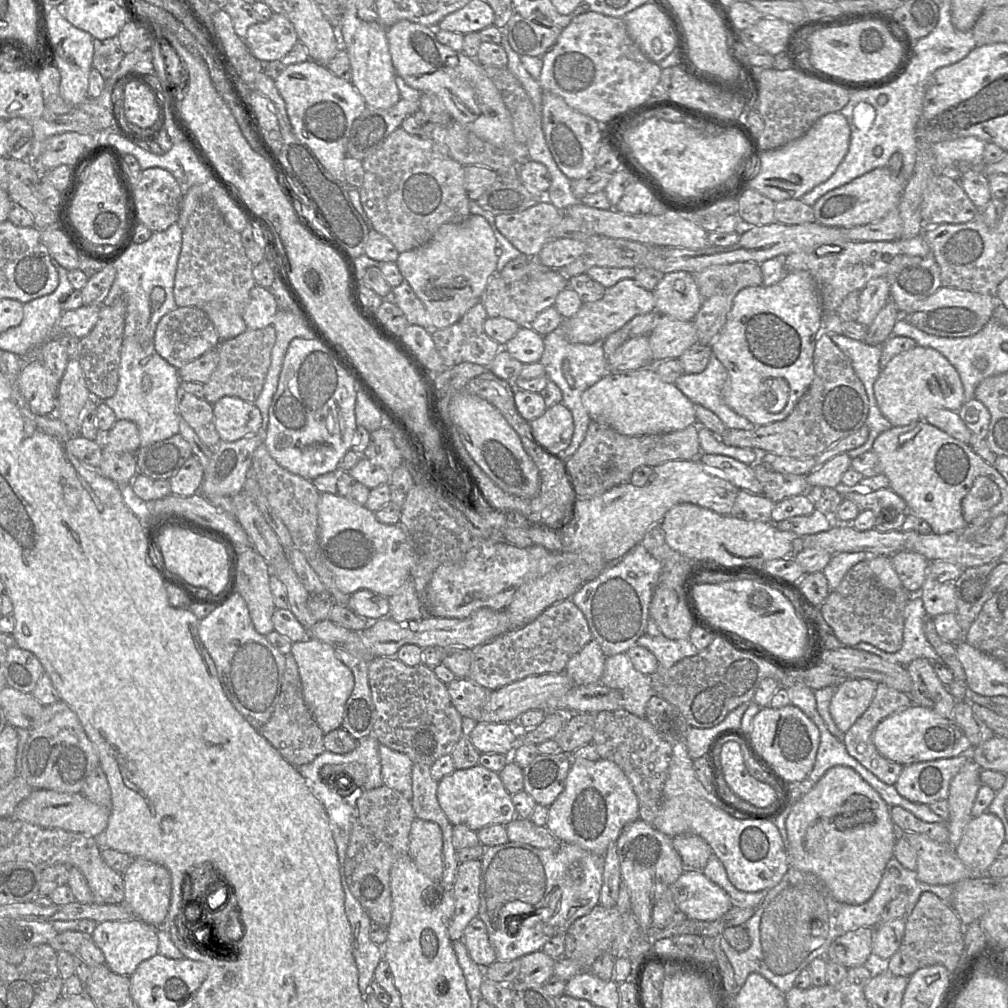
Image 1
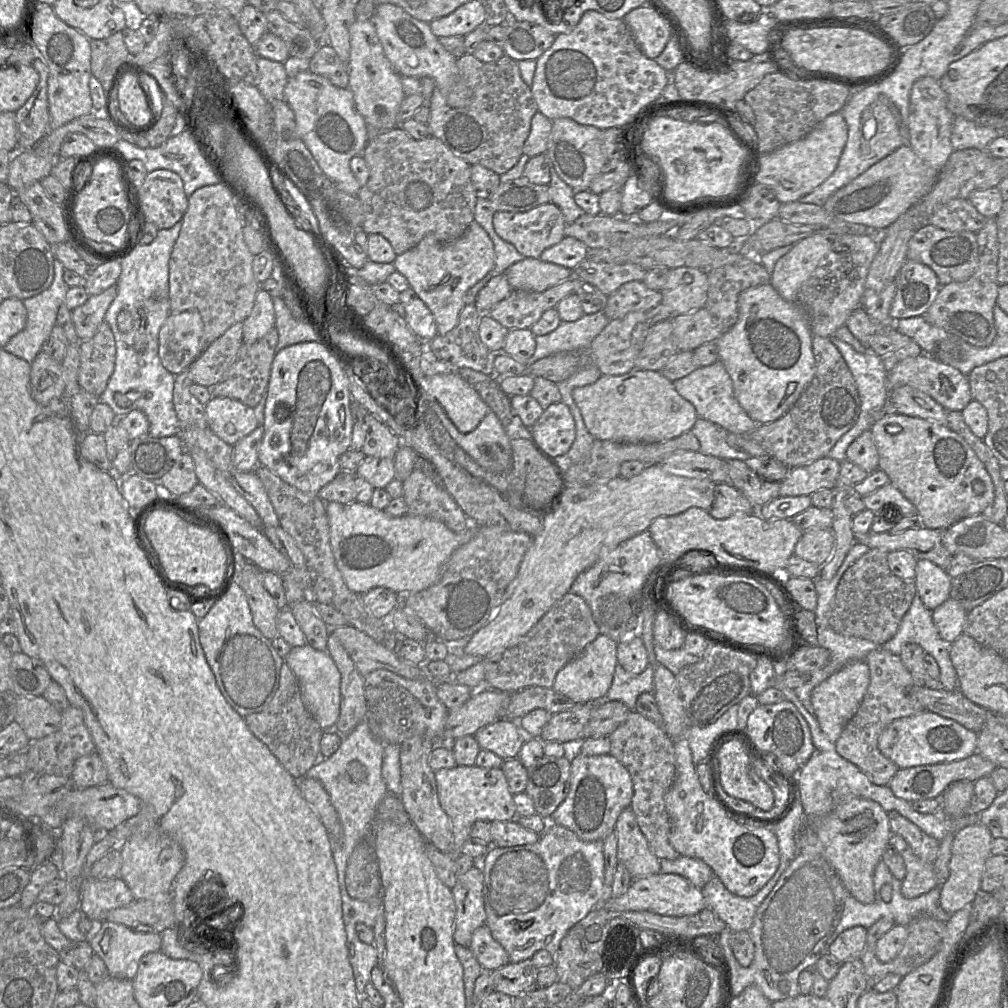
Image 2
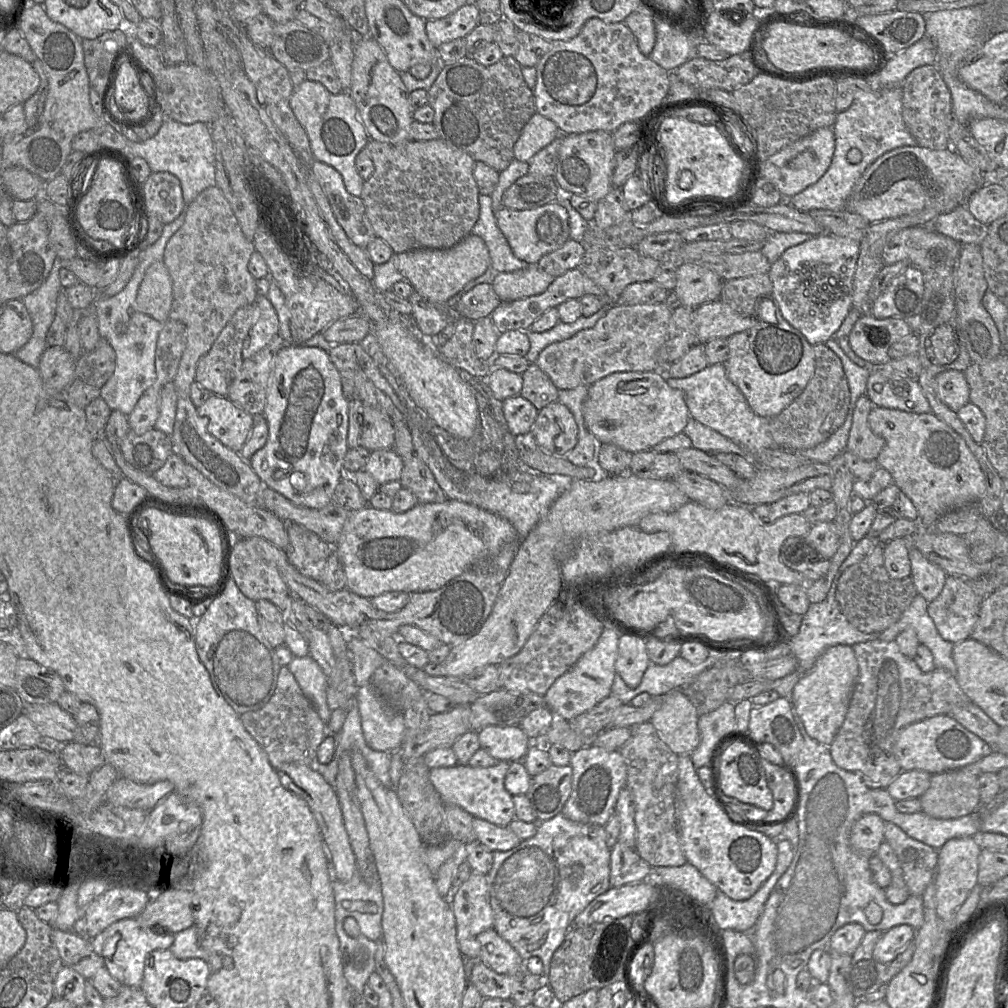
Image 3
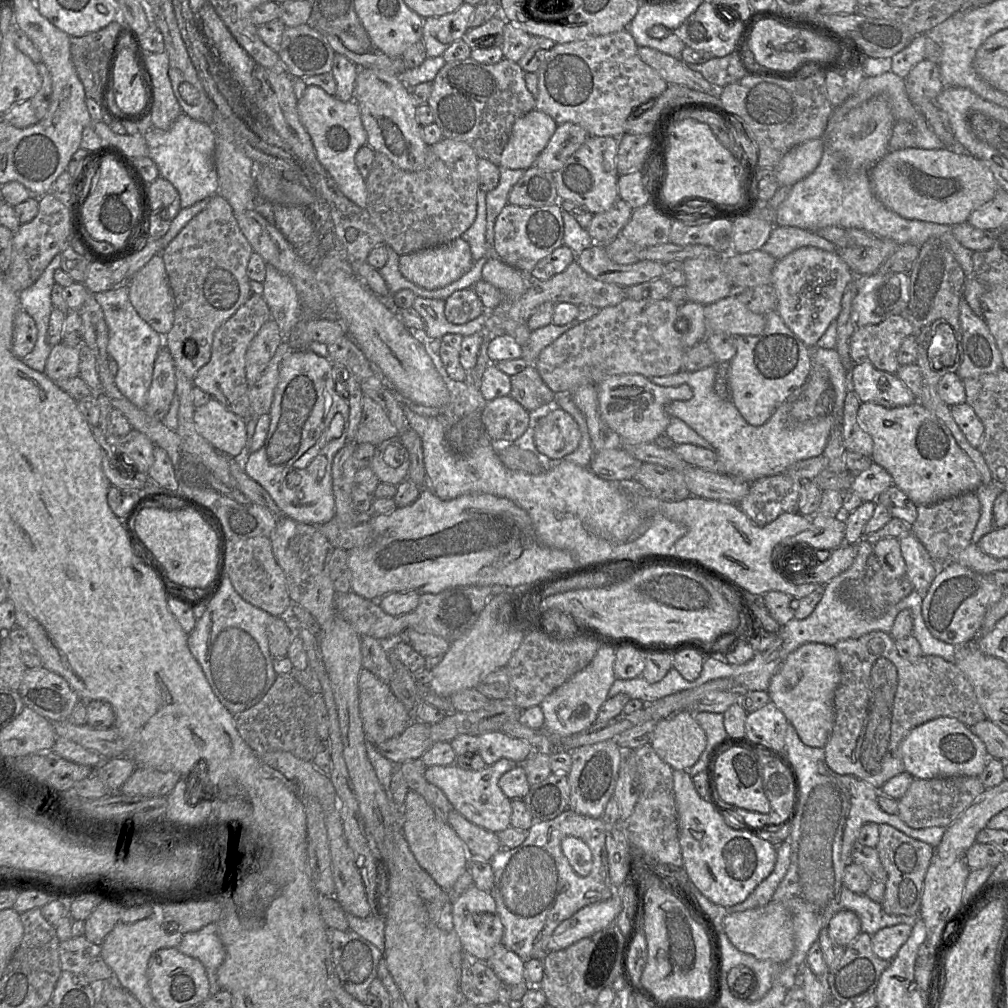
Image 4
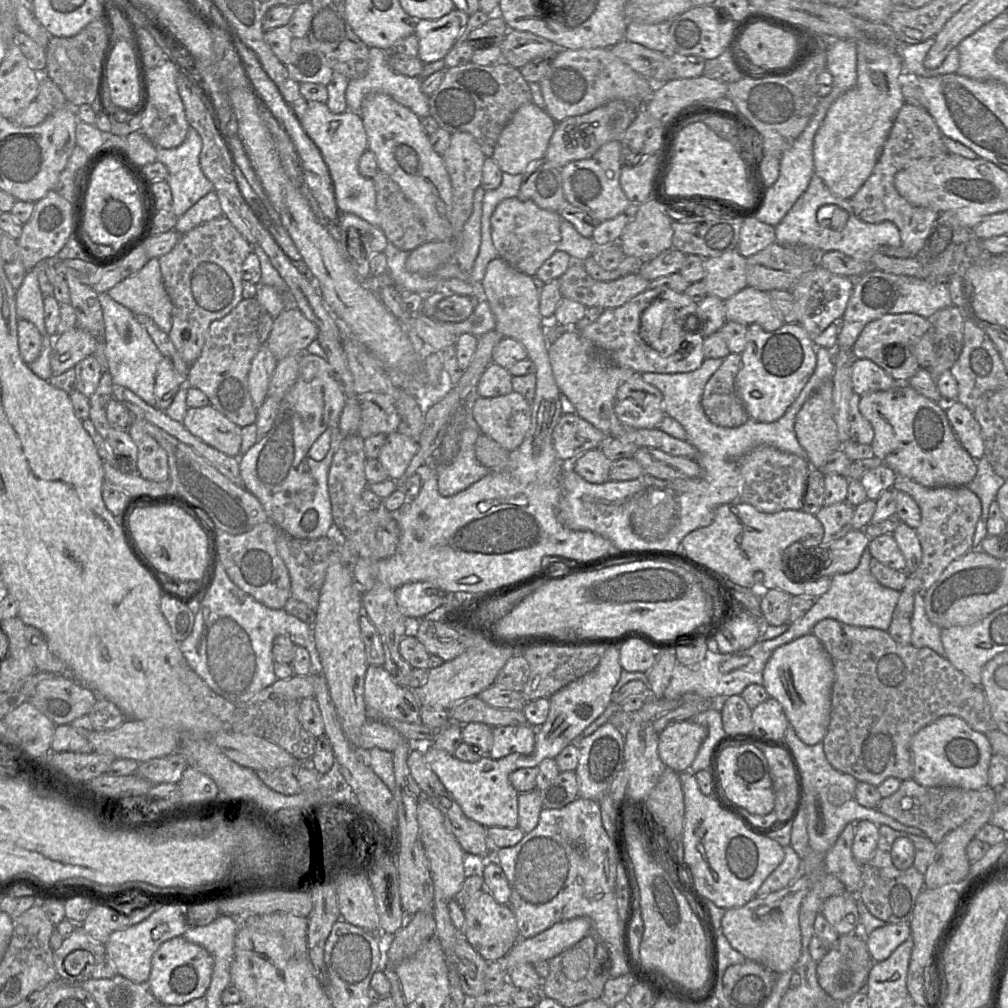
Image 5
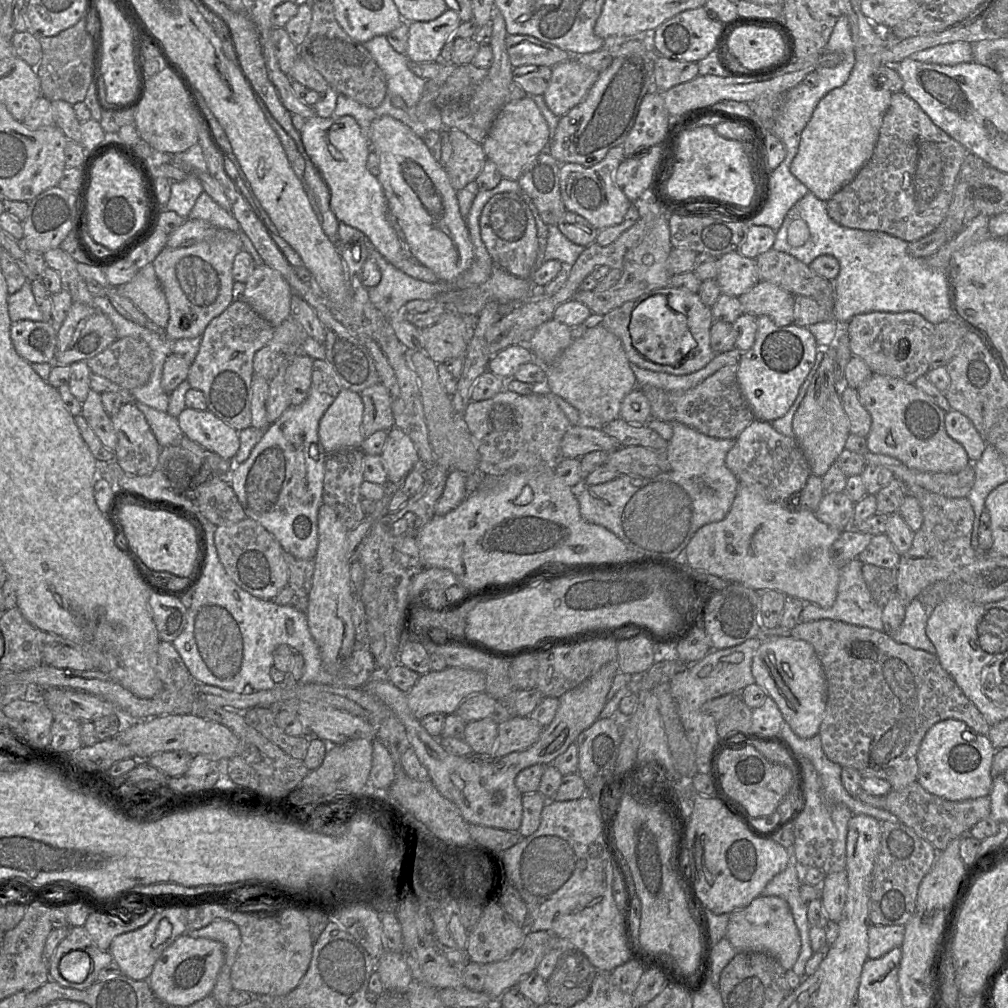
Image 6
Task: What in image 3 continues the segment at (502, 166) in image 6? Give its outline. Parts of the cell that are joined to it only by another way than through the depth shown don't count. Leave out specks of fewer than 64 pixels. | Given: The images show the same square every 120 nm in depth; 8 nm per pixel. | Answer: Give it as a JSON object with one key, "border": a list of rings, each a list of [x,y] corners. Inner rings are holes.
{"border":[[[535,113],[523,127],[513,152],[514,159],[529,160],[560,135],[557,125],[539,113]]]}

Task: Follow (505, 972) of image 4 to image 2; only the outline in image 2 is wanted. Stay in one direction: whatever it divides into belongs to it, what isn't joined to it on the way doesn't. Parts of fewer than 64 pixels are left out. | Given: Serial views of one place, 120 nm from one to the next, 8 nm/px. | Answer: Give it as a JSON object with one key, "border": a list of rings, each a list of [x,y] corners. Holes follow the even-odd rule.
{"border":[[[482,925],[473,932],[469,949],[483,970],[498,970],[510,963],[507,952],[492,937],[486,925]]]}

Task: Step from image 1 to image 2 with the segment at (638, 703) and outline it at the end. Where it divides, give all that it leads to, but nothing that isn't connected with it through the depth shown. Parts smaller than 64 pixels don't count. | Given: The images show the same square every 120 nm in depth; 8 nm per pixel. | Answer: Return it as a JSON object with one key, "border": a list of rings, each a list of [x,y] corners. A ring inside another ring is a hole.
{"border":[[[617,663],[612,684],[606,700],[622,702],[630,710],[635,710],[636,700],[642,693],[653,693],[654,670],[649,664],[638,675],[628,673]]]}

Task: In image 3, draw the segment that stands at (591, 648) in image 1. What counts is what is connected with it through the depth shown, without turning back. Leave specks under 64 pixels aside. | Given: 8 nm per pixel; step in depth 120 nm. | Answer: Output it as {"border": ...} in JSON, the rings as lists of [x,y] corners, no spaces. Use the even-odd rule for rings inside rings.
{"border":[[[604,628],[596,645],[587,651],[567,672],[557,678],[548,689],[545,705],[557,719],[570,721],[589,711],[596,704],[608,697],[616,675],[615,663],[620,633],[615,629]]]}

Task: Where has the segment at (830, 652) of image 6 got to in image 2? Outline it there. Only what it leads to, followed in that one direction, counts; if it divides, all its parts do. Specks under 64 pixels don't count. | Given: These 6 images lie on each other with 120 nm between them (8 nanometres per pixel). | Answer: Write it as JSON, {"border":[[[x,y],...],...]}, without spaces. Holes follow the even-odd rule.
{"border":[[[879,648],[869,652],[865,662],[870,671],[869,686],[857,712],[835,742],[835,747],[842,758],[856,765],[874,784],[886,786],[899,768],[881,753],[878,748],[878,738],[894,720],[923,712],[925,708],[909,695],[909,689],[915,685],[915,680],[900,656]]]}

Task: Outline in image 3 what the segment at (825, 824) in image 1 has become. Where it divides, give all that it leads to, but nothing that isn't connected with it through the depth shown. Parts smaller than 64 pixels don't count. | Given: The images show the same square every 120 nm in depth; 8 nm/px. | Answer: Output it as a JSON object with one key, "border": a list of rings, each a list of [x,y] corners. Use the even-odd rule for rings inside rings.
{"border":[[[875,813],[861,816],[853,825],[850,844],[855,851],[875,853],[884,841],[885,821]]]}

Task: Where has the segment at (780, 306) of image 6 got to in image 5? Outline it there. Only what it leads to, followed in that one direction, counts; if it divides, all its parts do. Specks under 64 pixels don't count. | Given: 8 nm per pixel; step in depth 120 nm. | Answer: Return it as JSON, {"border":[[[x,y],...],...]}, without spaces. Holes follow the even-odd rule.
{"border":[[[747,286],[724,302],[727,322],[760,325],[765,331],[779,329],[785,322],[774,307],[769,292]]]}

